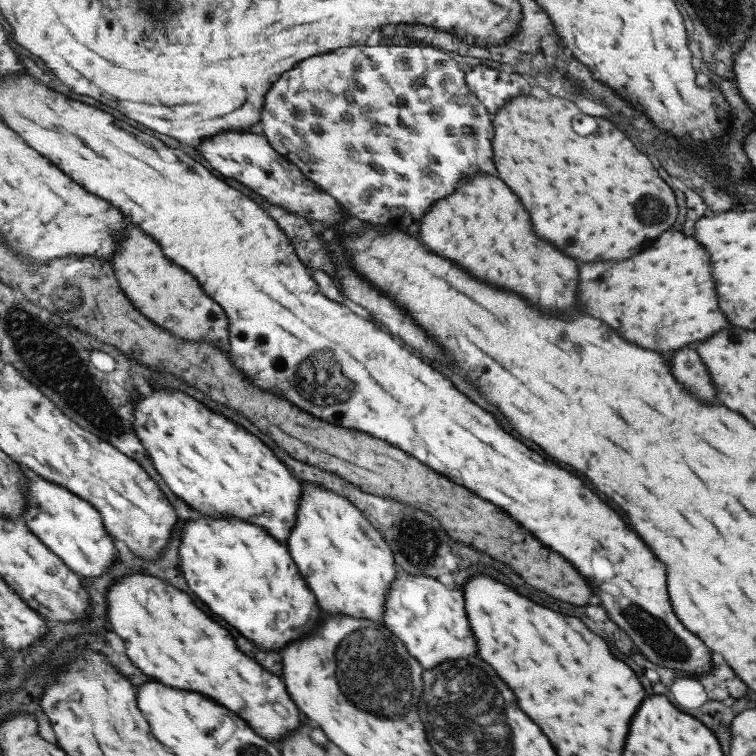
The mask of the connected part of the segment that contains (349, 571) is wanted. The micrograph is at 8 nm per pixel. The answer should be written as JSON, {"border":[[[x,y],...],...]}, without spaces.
{"border":[[[303,481],[303,484],[300,518],[287,544],[301,574],[311,582],[309,586],[317,592],[323,610],[384,622],[389,591],[398,576],[393,549],[349,497],[311,481]]]}

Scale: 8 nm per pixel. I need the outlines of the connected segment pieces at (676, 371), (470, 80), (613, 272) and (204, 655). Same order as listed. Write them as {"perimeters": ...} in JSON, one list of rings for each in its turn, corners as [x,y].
{"perimeters":[[[[683,348],[675,352],[671,364],[673,364],[673,376],[677,376],[677,380],[681,380],[685,388],[689,388],[701,400],[709,402],[713,398],[713,386],[709,382],[709,376],[693,350]]],[[[479,63],[466,73],[468,88],[480,97],[489,112],[497,112],[499,106],[517,94],[531,94],[531,84],[519,73],[494,70]]],[[[661,232],[657,244],[649,244],[645,252],[637,252],[633,260],[623,262],[587,262],[581,266],[581,308],[590,316],[605,320],[615,326],[627,340],[653,350],[677,350],[695,340],[703,340],[713,332],[725,328],[727,320],[717,308],[717,296],[709,274],[709,262],[705,250],[691,238],[679,232]]],[[[135,571],[131,575],[123,575],[113,585],[103,585],[102,589],[106,594],[106,602],[109,604],[111,624],[117,630],[117,634],[125,640],[127,656],[145,674],[149,674],[169,686],[175,686],[175,688],[195,690],[195,692],[207,694],[215,700],[219,698],[219,704],[227,706],[229,710],[233,710],[239,716],[243,716],[245,720],[249,720],[253,729],[257,730],[261,737],[267,738],[267,740],[271,738],[271,742],[281,740],[283,734],[287,734],[289,730],[295,730],[301,724],[301,712],[299,712],[297,704],[293,702],[293,698],[289,698],[285,682],[279,676],[273,676],[271,672],[267,672],[261,664],[257,666],[257,662],[253,658],[243,654],[237,648],[237,642],[229,634],[229,630],[223,628],[221,624],[217,624],[211,616],[207,616],[189,594],[171,586],[167,580],[145,571]]]]}

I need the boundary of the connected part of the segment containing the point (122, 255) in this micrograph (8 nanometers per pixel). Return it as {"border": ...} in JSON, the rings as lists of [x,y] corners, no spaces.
{"border":[[[127,225],[125,236],[121,236],[121,247],[113,255],[113,266],[121,288],[127,293],[145,316],[161,327],[169,329],[182,339],[213,341],[217,347],[230,347],[230,320],[225,309],[208,296],[200,280],[192,272],[172,261],[161,244],[143,232],[140,225]]]}

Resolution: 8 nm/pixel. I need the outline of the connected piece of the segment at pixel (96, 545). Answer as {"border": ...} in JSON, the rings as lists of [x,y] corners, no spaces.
{"border":[[[27,468],[25,470],[31,482],[32,500],[23,516],[32,532],[81,577],[102,578],[111,571],[112,564],[119,563],[121,556],[117,552],[116,539],[104,524],[100,509],[94,508],[93,504],[77,496],[71,489],[30,472]]]}

